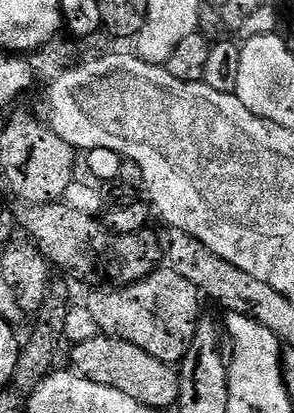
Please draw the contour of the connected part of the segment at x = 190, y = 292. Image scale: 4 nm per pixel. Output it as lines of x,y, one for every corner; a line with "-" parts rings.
160,267
138,283
112,287
107,291
109,293
98,304
98,316
109,334
126,339
150,355
169,363
182,360
191,349
193,352
201,336
202,294
198,286
180,273
179,268

